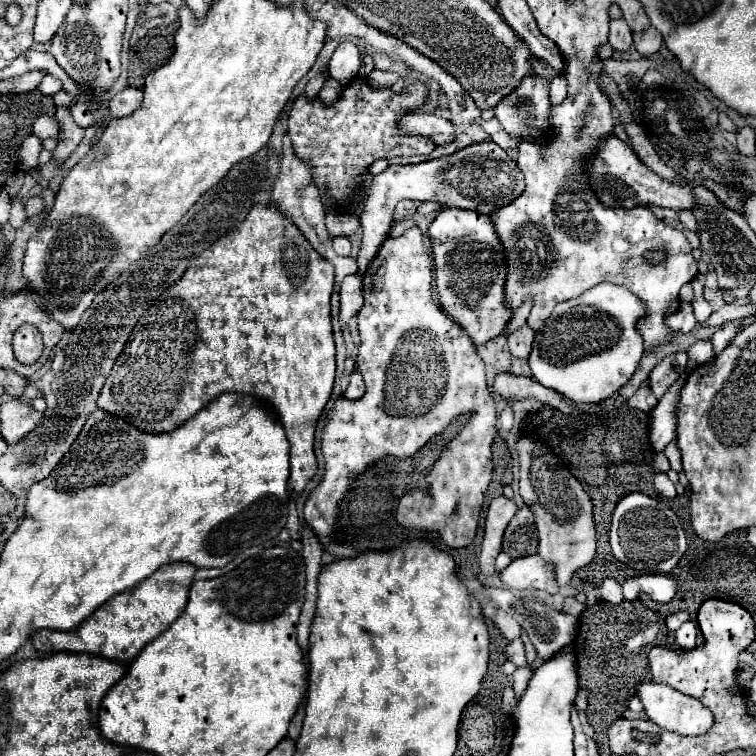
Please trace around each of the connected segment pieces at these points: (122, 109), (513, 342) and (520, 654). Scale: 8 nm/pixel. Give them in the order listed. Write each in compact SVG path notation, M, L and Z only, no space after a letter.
M124 89L122 93L118 93L110 99L110 103L108 103L110 115L116 117L116 119L128 117L130 113L134 113L136 101L138 101L138 107L142 107L142 91L138 91L138 99L136 99L136 93L132 89Z
M524 325L524 327L520 327L518 331L510 333L510 335L508 335L510 353L512 353L514 357L526 359L526 357L530 355L530 349L532 349L532 339L534 339L534 331L532 331L528 325Z
M520 639L510 641L506 653L508 653L508 659L510 659L516 667L524 667L524 665L526 665L526 653L524 653L524 645L522 645Z

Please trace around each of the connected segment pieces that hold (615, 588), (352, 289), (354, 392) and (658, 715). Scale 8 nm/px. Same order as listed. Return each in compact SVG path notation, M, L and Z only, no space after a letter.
M604 579L604 583L600 585L600 593L602 593L602 599L608 601L608 603L612 603L612 605L622 603L622 599L624 599L620 583L614 581L614 579Z
M348 275L340 287L339 321L346 323L362 309L362 305L364 305L362 277L360 275Z
M354 371L350 375L350 385L348 385L344 397L350 399L350 401L354 401L354 399L360 399L362 395L364 395L364 379L362 379L360 371Z
M644 681L638 685L636 695L642 701L648 719L654 721L662 729L668 729L668 731L674 731L680 735L700 735L700 733L706 733L714 723L710 709L706 709L698 699L688 697L668 685L662 685L656 681Z

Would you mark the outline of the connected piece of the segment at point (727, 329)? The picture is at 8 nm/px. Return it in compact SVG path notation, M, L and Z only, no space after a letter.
M734 321L734 323L728 323L724 327L720 327L714 335L712 335L712 345L714 345L714 353L722 353L726 349L726 345L736 337L738 333L738 327L740 327L740 321Z

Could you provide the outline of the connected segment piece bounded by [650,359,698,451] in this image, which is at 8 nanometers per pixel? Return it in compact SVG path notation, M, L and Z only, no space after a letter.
M686 361L686 369L680 375L680 379L676 383L672 383L672 387L666 391L666 395L658 401L658 405L652 409L652 431L650 431L650 441L652 447L656 451L664 451L664 447L676 437L674 429L678 425L678 417L676 417L676 407L678 407L678 397L682 393L682 385L686 383L688 373L694 371L694 367L698 367L696 361Z

